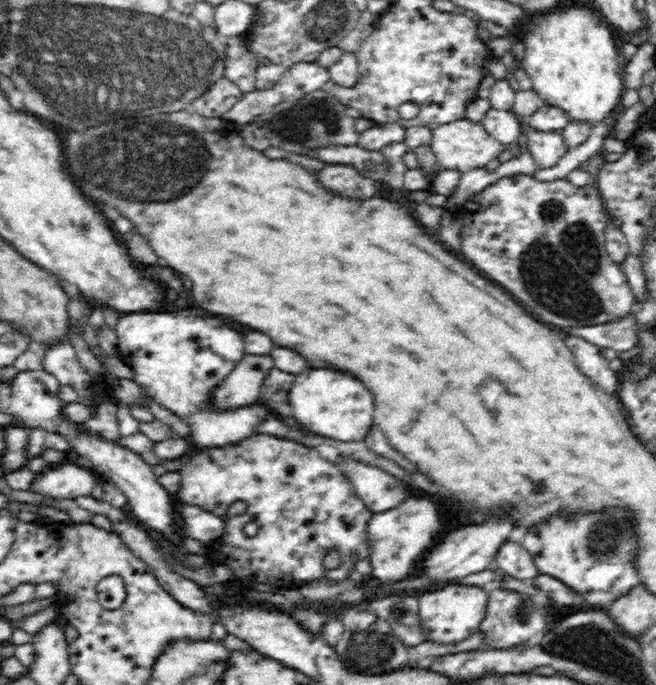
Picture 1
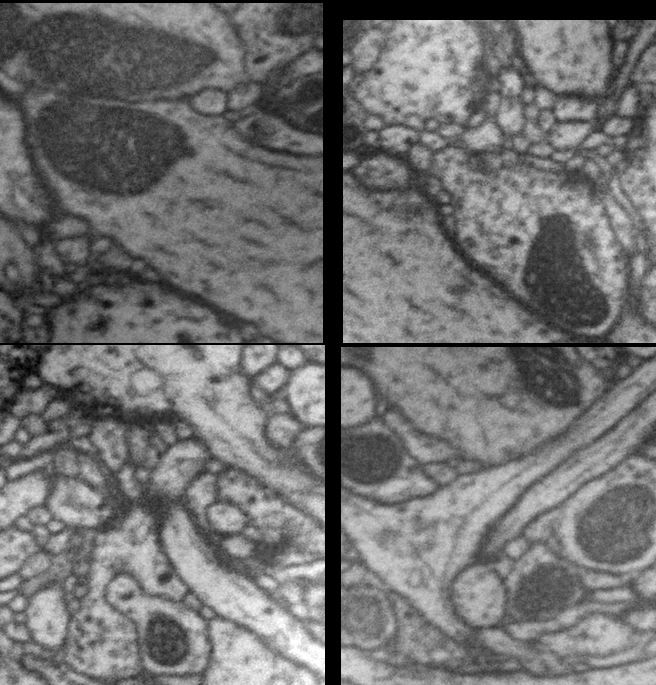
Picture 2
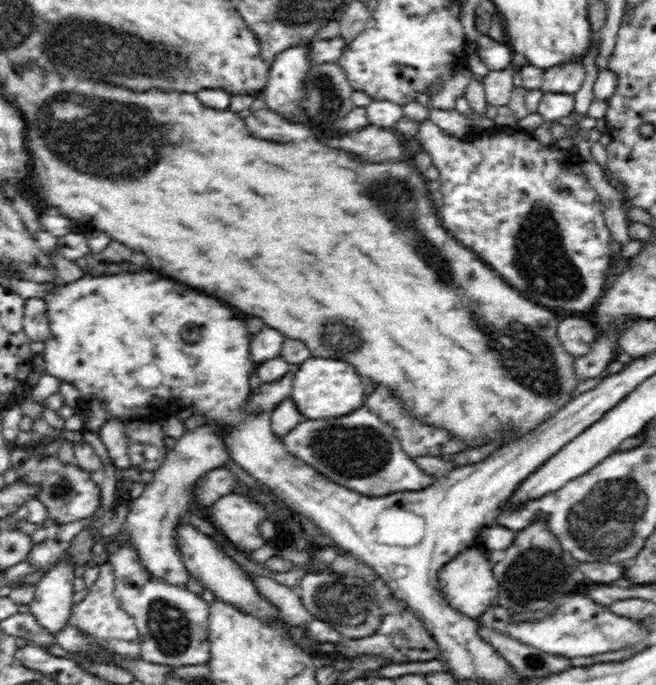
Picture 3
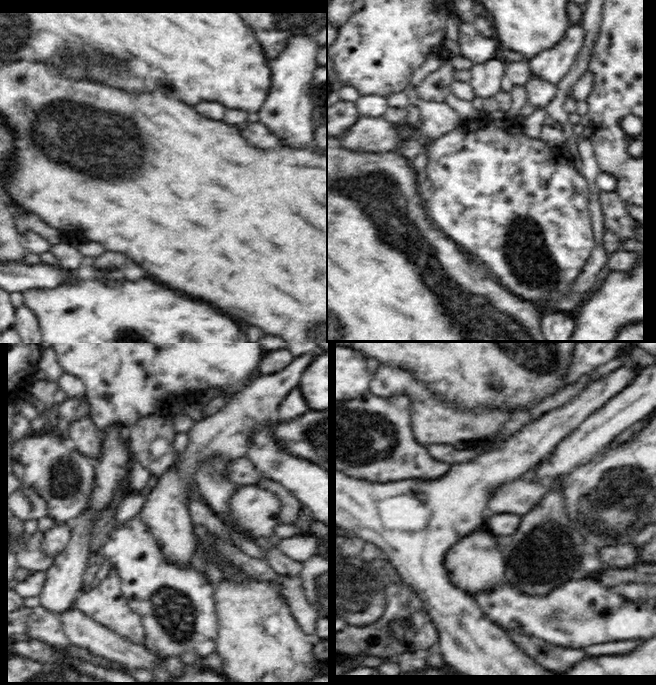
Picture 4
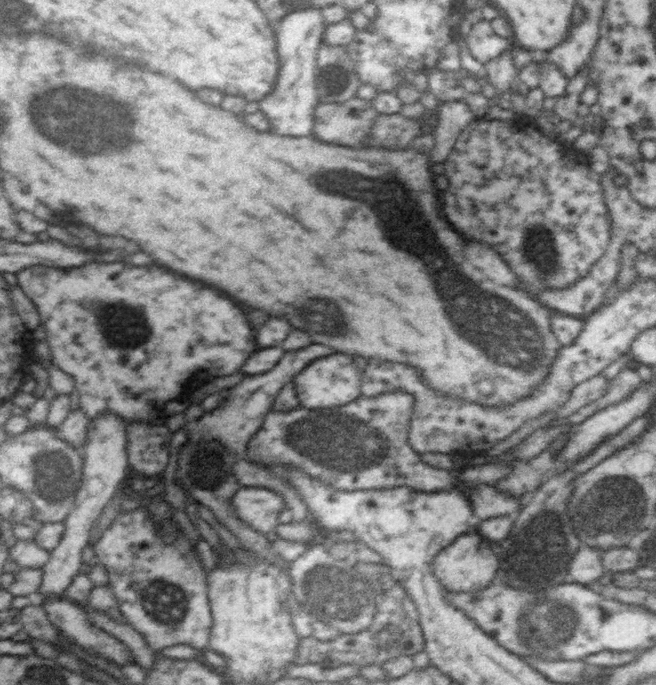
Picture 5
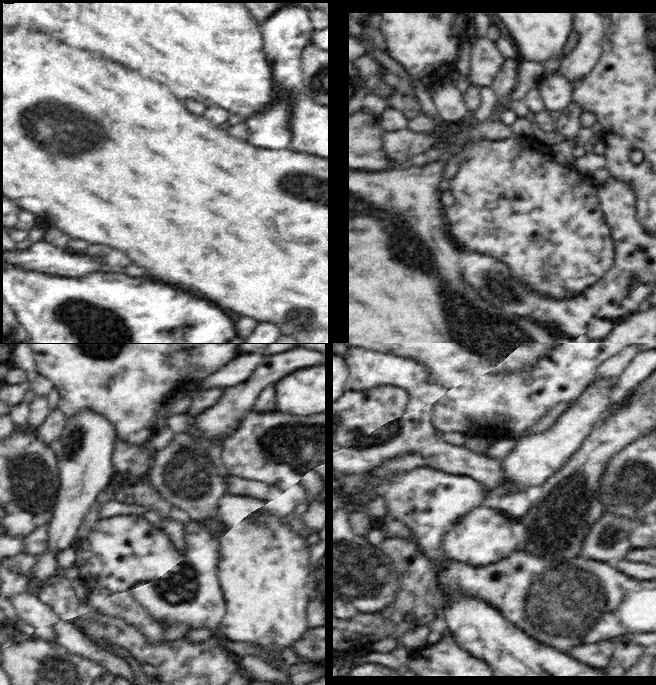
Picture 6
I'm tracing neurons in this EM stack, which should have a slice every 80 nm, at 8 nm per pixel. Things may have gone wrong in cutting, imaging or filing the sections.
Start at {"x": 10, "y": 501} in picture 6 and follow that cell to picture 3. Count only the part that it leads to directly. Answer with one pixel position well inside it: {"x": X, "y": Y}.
{"x": 70, "y": 495}

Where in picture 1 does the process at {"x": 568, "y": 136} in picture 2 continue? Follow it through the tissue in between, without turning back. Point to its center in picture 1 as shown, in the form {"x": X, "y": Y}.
{"x": 548, "y": 148}

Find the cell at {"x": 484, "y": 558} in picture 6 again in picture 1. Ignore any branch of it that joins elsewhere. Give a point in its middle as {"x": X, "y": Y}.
{"x": 449, "y": 616}

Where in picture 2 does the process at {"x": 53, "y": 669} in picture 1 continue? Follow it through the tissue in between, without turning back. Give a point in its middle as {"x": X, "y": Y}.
{"x": 48, "y": 621}

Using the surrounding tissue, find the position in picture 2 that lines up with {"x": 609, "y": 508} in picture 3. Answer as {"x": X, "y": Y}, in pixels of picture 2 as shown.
{"x": 621, "y": 512}

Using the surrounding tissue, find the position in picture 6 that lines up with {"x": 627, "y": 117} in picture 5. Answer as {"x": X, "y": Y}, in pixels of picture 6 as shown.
{"x": 631, "y": 139}

